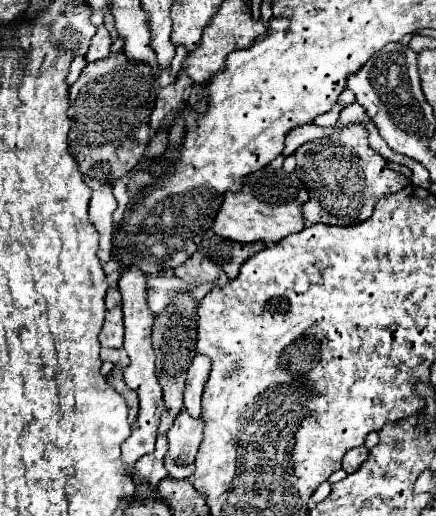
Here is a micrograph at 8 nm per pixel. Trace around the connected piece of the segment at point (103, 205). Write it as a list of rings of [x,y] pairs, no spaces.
[[[84,177],[84,179],[92,189],[88,217],[100,235],[98,259],[102,265],[106,265],[112,259],[112,233],[114,233],[112,213],[116,211],[116,199],[112,195],[112,187],[104,183],[100,177]]]

